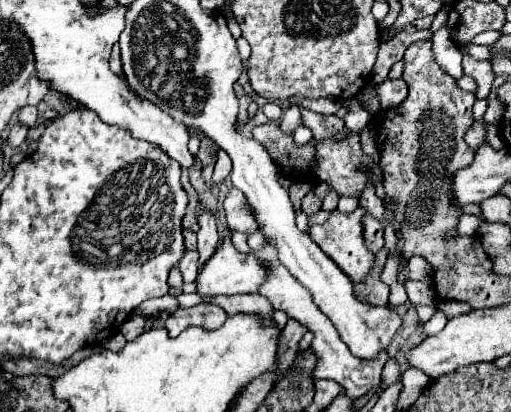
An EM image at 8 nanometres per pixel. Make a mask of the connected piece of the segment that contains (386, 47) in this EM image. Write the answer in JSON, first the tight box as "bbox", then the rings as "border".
{"bbox":[371,31,423,84],"border":[[[403,31],[399,35],[395,35],[389,43],[381,44],[371,72],[372,82],[377,84],[384,81],[392,66],[403,58],[407,47],[419,39],[423,39],[423,35],[419,31],[417,33],[405,33]]]}

